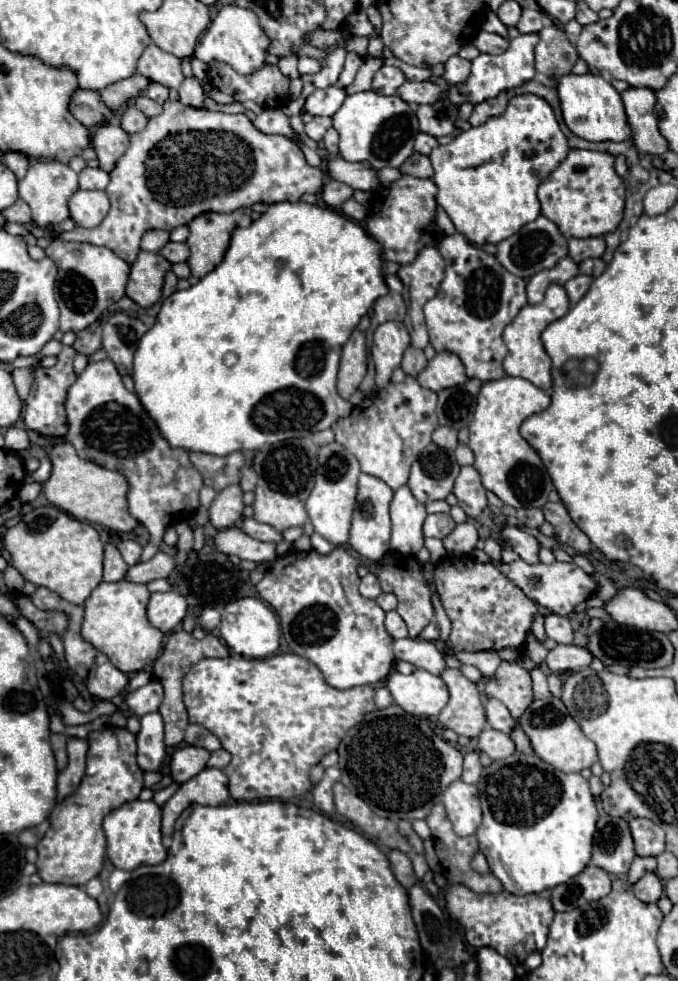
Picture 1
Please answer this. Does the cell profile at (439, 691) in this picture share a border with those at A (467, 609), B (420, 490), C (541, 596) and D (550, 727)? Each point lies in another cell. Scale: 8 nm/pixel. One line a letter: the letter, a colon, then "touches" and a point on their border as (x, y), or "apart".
A: apart
B: apart
C: apart
D: apart

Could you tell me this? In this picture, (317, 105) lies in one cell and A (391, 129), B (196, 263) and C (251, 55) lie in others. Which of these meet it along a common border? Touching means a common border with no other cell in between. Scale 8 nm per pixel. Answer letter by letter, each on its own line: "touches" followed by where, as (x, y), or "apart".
A: touches (340, 106)
B: apart
C: apart

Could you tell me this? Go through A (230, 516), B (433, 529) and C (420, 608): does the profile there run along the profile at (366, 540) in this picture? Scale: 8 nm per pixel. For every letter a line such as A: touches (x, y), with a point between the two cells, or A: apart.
A: apart
B: apart
C: touches (382, 557)

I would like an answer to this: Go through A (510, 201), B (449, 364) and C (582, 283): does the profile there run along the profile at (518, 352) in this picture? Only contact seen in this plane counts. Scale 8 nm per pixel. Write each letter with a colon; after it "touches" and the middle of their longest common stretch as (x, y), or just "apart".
A: apart
B: apart
C: touches (567, 295)

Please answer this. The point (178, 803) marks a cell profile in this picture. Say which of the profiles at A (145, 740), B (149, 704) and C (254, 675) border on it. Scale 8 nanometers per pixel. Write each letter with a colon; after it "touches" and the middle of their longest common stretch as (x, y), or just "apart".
A: apart
B: apart
C: touches (228, 784)

